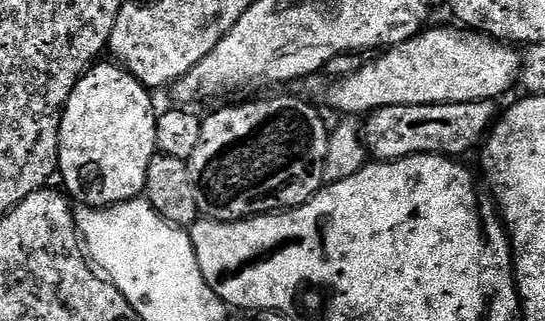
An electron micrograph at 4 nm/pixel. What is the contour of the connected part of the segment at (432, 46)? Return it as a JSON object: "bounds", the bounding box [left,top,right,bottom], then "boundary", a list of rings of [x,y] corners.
{"bounds":[327,26,525,114],"boundary":[[[439,26],[436,30],[427,30],[424,34],[416,36],[408,36],[407,39],[401,44],[390,47],[386,52],[380,53],[379,59],[376,62],[371,62],[368,66],[360,68],[356,74],[351,74],[348,78],[343,78],[340,82],[335,82],[331,86],[331,91],[328,92],[327,98],[331,101],[331,106],[335,110],[340,110],[343,114],[367,114],[376,112],[379,109],[389,108],[390,105],[445,105],[447,102],[477,102],[485,101],[487,99],[498,99],[498,94],[503,94],[515,81],[519,78],[519,69],[524,69],[525,58],[518,54],[514,45],[508,44],[500,39],[492,38],[489,34],[484,34],[478,30],[470,28],[458,28],[454,30],[451,26]]]}

